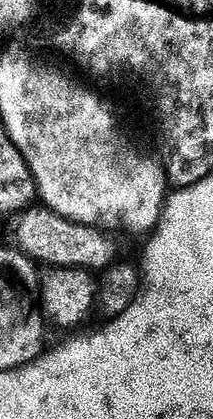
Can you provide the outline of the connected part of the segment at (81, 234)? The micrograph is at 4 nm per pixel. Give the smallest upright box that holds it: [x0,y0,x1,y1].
[17,207,115,271]

